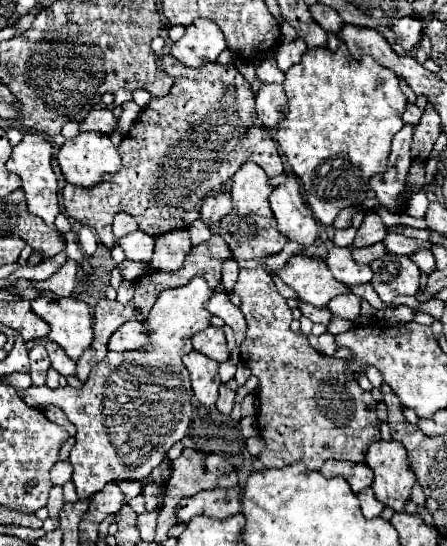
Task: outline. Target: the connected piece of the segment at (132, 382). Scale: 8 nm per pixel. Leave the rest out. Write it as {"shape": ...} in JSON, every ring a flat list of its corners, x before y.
{"shape":[[194,278,182,288,164,290,154,302,144,326,148,328,148,338,152,338,152,350,130,350,130,352,108,352,102,362,98,362,80,390,72,386,60,386,50,390,48,386,30,386,28,390,18,390,18,396,34,408,44,408,46,404,56,404,76,426,76,444,70,452,70,462,74,466,72,482,76,486,78,498,88,500,92,494,100,492,112,480,138,480,144,482,150,472,162,464,164,454,186,436,192,416,192,386,190,374,182,364,182,356,192,350,192,336,210,326,212,314,204,310,204,302,212,296,210,286,202,278]]}

